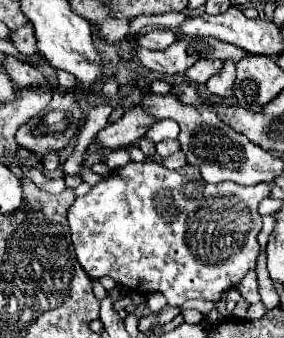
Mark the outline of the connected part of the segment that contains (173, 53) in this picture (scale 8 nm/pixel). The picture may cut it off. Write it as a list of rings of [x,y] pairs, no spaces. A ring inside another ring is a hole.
[[[182,37],[162,51],[138,49],[140,63],[146,69],[162,75],[186,73],[198,59],[220,59],[220,61],[230,59],[238,63],[244,55],[248,55],[248,51],[244,51],[242,47],[230,45],[214,37]]]

